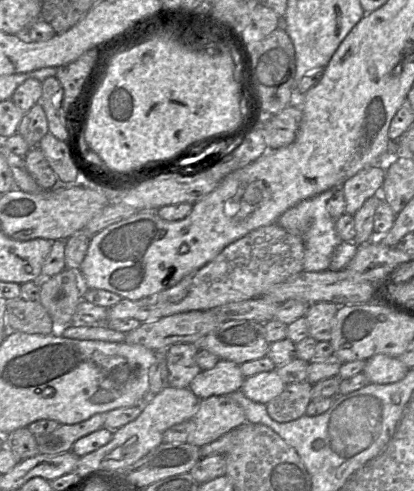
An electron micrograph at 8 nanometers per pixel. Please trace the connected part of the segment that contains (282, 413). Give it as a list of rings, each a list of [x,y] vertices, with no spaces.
[[[308,381],[287,384],[283,392],[268,402],[266,408],[272,419],[280,423],[296,420],[306,414],[311,401],[313,384]]]

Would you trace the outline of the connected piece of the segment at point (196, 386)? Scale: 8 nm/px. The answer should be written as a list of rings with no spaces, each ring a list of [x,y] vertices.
[[[220,359],[213,368],[201,371],[189,388],[198,398],[205,399],[241,390],[245,378],[239,364]]]

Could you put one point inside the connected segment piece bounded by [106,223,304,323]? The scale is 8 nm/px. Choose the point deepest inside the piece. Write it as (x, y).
(246, 269)

